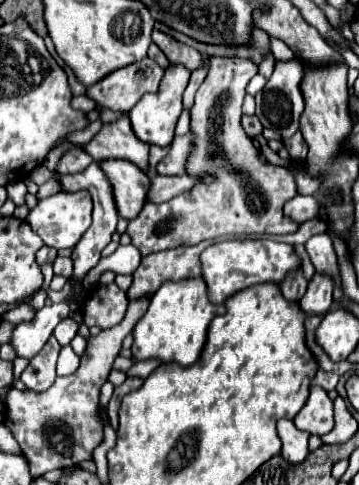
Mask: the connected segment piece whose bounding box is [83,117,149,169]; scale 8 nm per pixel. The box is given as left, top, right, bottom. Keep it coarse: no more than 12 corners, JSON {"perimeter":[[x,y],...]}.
{"perimeter":[[127,117],[105,123],[83,145],[95,161],[129,159],[147,167],[149,145]]}

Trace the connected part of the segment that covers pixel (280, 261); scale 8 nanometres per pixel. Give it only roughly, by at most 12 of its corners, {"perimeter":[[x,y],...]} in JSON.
{"perimeter":[[231,239],[201,253],[213,303],[301,269],[295,247]]}

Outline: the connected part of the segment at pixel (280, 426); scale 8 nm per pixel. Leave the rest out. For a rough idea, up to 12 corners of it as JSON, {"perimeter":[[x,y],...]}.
{"perimeter":[[291,419],[277,421],[281,457],[301,463],[309,455],[309,433]]}

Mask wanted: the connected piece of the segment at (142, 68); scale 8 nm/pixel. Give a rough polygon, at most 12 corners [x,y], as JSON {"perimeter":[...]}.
{"perimeter":[[143,59],[87,87],[111,111],[159,91],[165,71]]}

